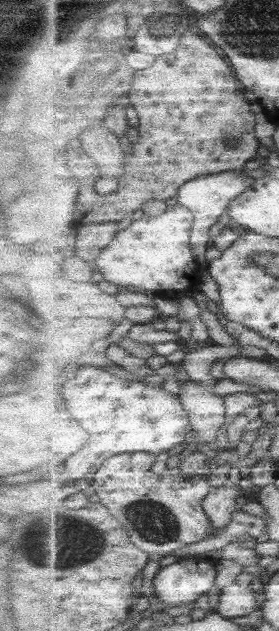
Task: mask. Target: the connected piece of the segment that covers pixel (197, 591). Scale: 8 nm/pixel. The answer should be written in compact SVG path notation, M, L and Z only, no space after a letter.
M195 555L190 558L182 558L164 568L156 574L153 582L156 588L156 596L159 600L167 603L168 607L178 607L198 602L198 598L203 594L208 594L216 586L218 578L218 559L206 557L205 555Z

